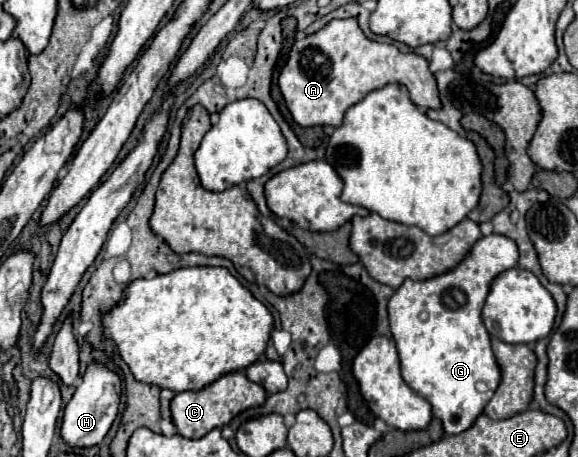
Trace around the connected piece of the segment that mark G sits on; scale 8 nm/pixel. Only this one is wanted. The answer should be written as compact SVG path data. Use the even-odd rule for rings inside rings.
M491 233L477 239L471 251L463 257L463 261L457 263L451 271L423 281L405 279L403 285L395 289L395 295L389 299L389 327L397 343L401 375L413 391L417 391L431 403L433 417L441 419L445 433L449 435L469 429L471 423L483 413L483 407L493 397L499 385L499 367L491 351L489 333L481 321L481 307L485 303L491 279L497 277L501 271L515 267L517 257L519 253L515 251L513 239L499 233Z

